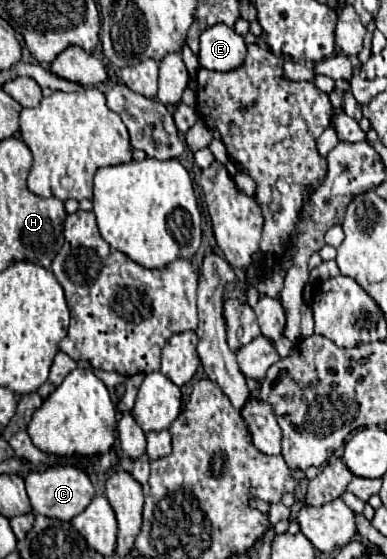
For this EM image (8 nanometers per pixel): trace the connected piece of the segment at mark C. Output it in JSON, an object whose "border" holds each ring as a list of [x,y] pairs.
{"border":[[[50,466],[42,472],[26,474],[24,480],[26,480],[26,492],[32,502],[32,510],[48,518],[72,520],[74,516],[84,512],[90,500],[94,498],[94,486],[88,474],[84,470],[78,470],[76,466]]]}

